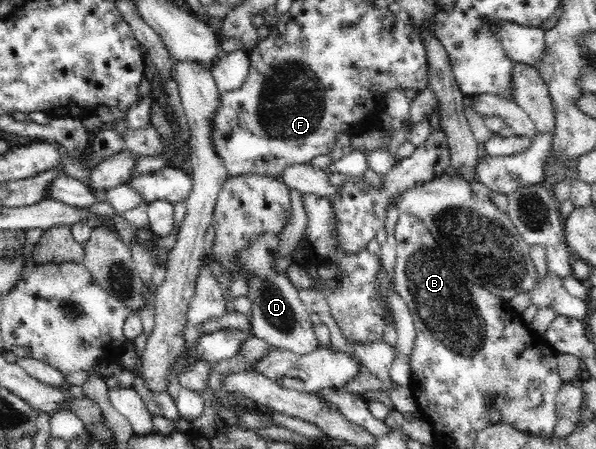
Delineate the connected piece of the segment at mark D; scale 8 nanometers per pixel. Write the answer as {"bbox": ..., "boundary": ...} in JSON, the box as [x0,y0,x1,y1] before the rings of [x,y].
{"bbox":[238,233,321,355],"boundary":[[[269,233],[254,237],[240,257],[238,275],[252,276],[247,297],[252,303],[253,336],[264,340],[274,348],[284,349],[296,355],[306,355],[321,346],[314,332],[315,325],[310,318],[311,314],[306,311],[300,300],[298,288],[292,284],[291,272],[284,274],[274,270],[278,240],[277,235]]]}

